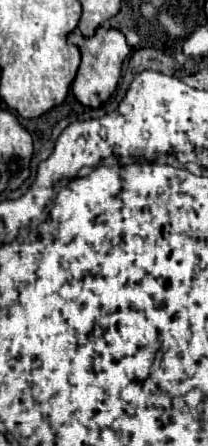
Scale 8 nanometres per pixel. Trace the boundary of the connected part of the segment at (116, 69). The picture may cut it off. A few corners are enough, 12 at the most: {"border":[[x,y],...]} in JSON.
{"border":[[116,28],[68,38],[82,52],[72,82],[84,106],[112,96],[130,54]]}

